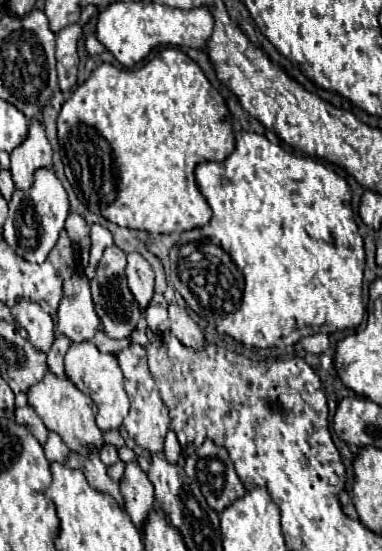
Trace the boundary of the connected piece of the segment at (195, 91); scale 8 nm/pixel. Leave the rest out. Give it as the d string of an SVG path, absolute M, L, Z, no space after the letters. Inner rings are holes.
M166 47L160 53L156 53L150 61L146 61L142 67L120 69L120 67L110 65L110 63L102 63L100 67L96 67L92 71L92 75L72 93L72 97L68 101L64 101L60 115L58 115L58 139L60 139L60 145L64 147L70 169L74 171L74 175L82 187L82 193L84 193L84 199L86 199L90 211L98 209L102 217L106 217L108 221L112 221L120 227L140 229L140 231L148 231L148 233L172 233L172 231L182 233L182 231L188 231L194 227L204 227L212 219L212 209L206 203L206 199L202 197L202 193L198 191L198 185L194 179L194 169L202 161L222 162L234 151L232 123L222 123L226 115L228 115L228 107L226 107L224 97L220 95L218 89L214 89L210 85L210 81L202 73L202 69L186 53L182 53L178 47ZM112 155L114 155L114 163L118 169L118 177L112 175Z

